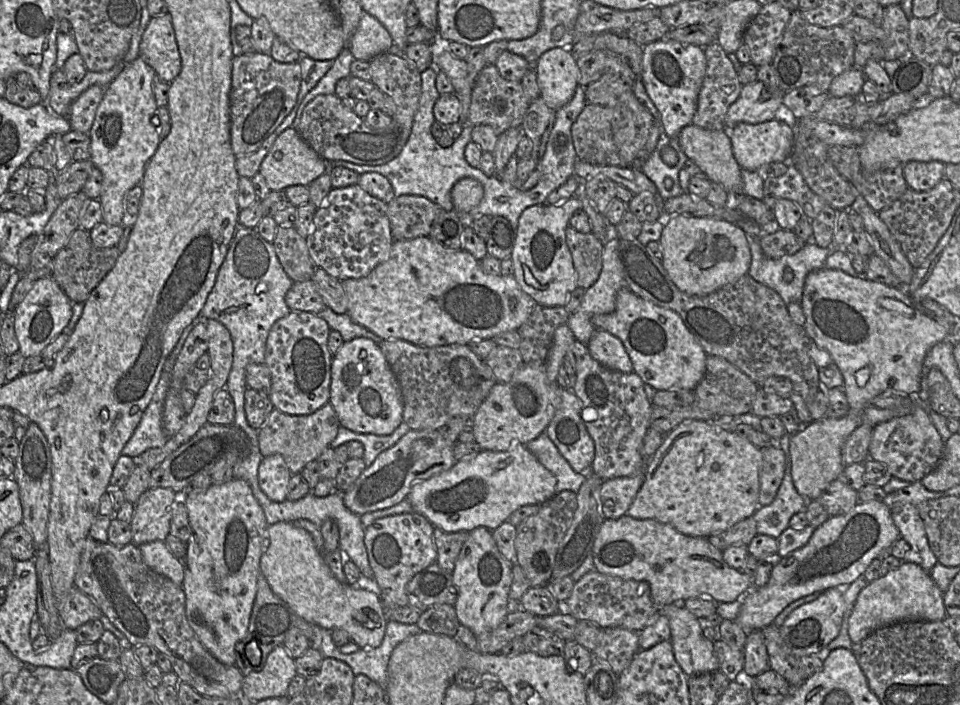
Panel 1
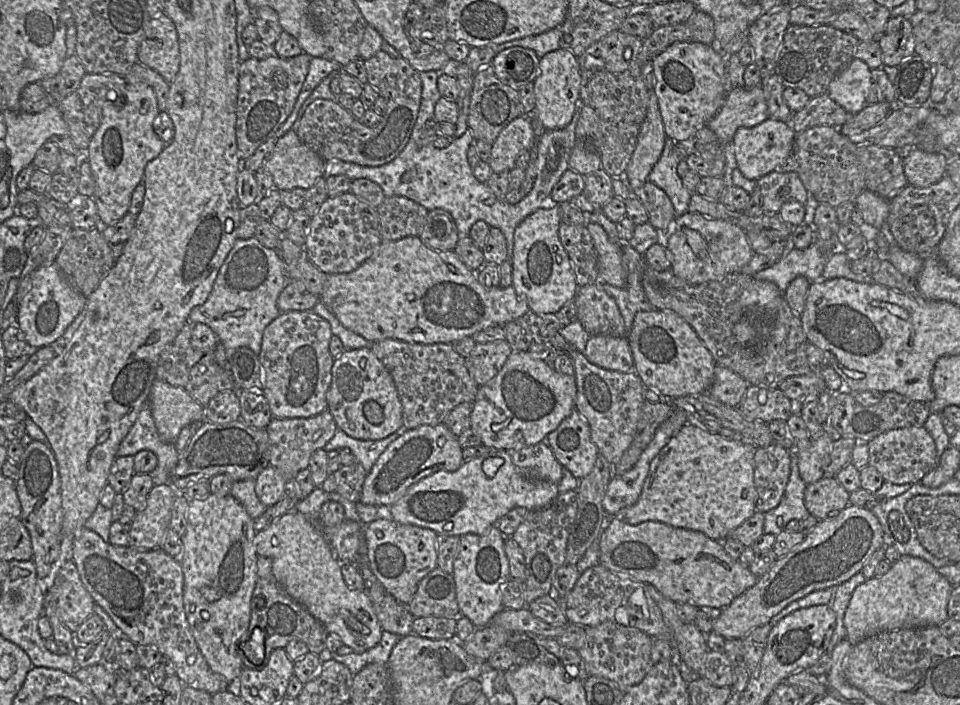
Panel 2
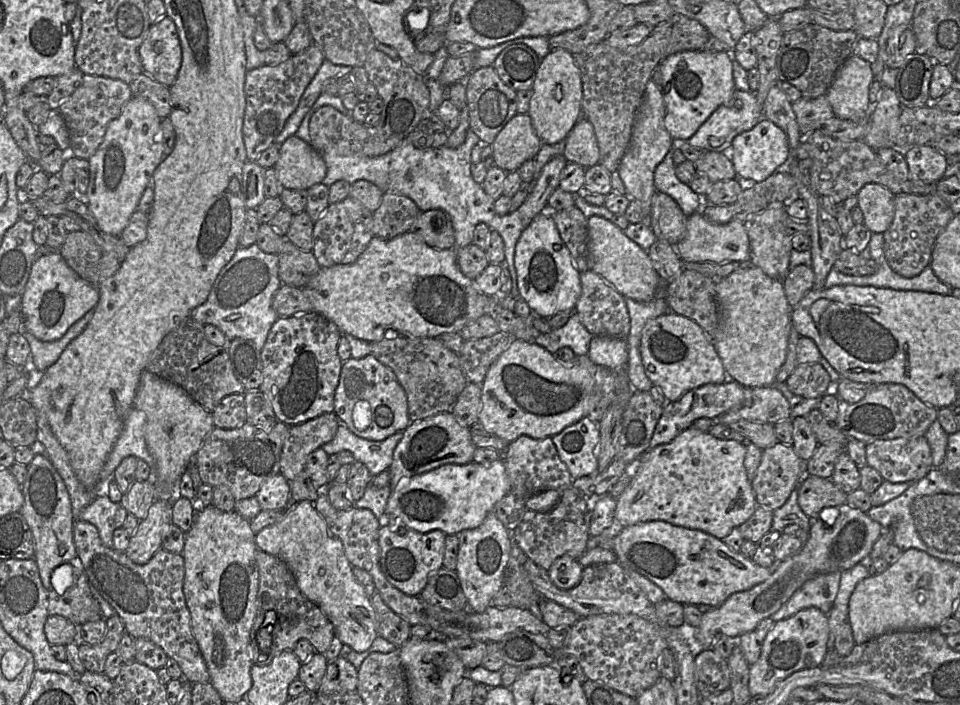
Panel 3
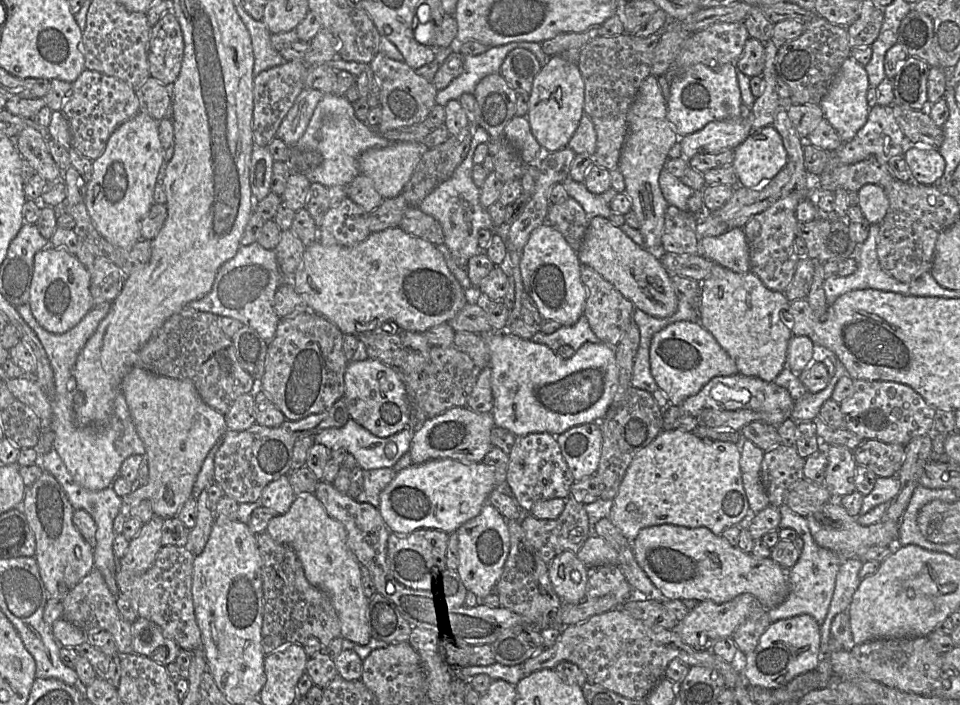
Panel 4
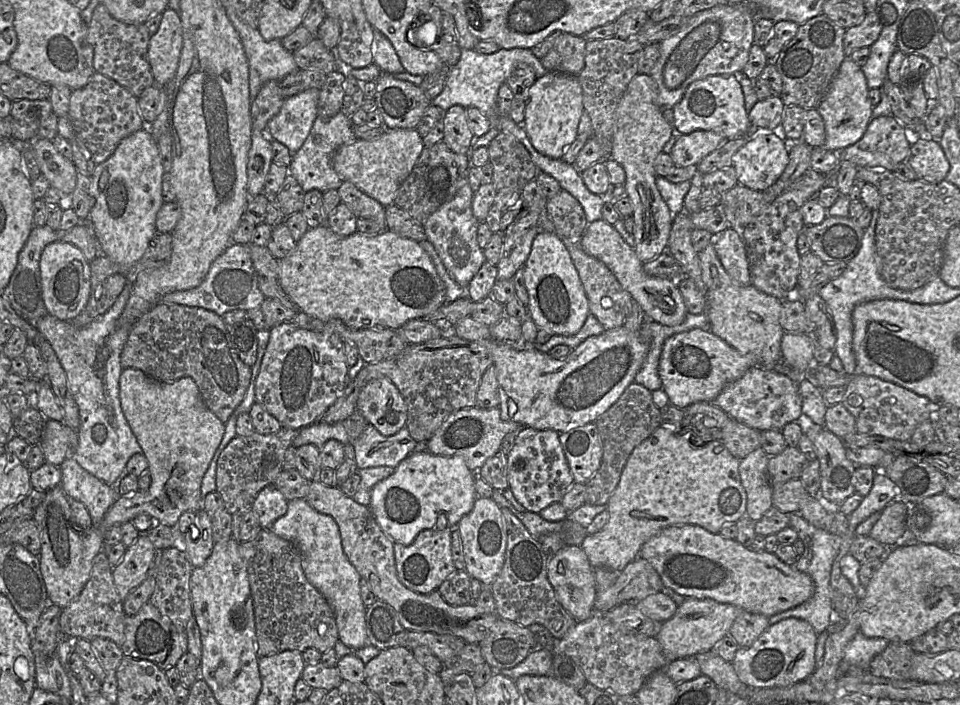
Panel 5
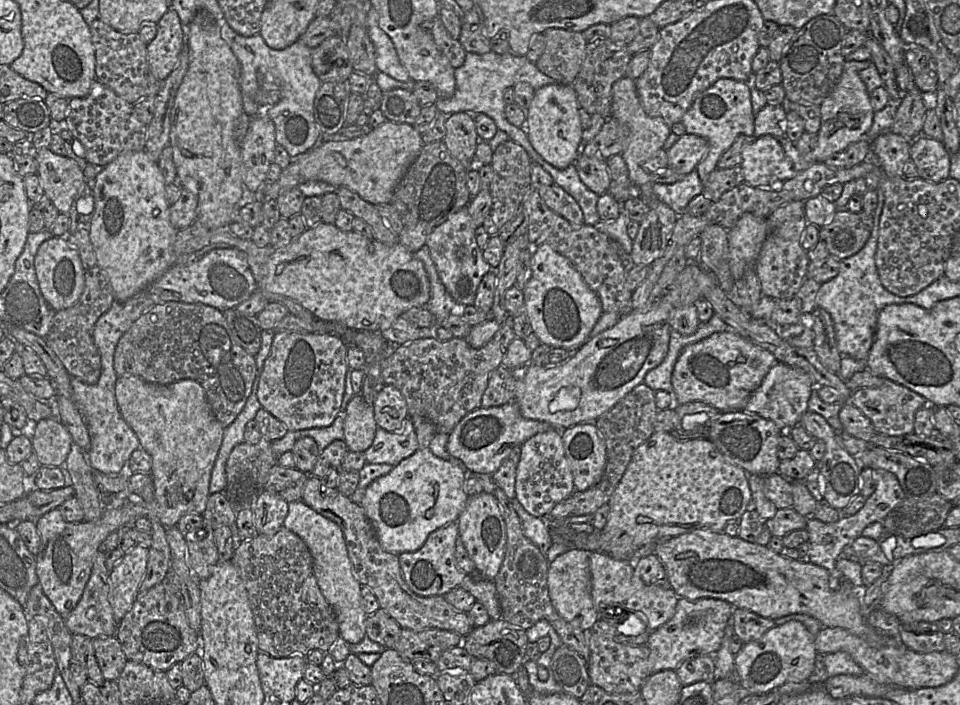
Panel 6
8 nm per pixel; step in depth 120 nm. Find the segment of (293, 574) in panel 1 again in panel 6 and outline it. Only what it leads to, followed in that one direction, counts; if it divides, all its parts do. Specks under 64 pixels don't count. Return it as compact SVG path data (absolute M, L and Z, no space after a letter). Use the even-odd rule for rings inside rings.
M302 500L288 504L283 527L294 532L307 545L313 558L313 572L317 584L335 613L340 636L351 644L362 641L366 636L367 618L361 597L362 585L353 574L341 528L332 520L311 509Z

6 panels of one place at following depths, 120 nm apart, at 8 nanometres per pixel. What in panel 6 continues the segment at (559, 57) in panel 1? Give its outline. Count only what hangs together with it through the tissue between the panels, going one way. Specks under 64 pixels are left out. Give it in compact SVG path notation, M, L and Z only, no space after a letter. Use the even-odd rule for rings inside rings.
M553 83L535 90L526 111L526 133L534 150L555 168L565 169L579 156L583 128L577 94L570 84Z

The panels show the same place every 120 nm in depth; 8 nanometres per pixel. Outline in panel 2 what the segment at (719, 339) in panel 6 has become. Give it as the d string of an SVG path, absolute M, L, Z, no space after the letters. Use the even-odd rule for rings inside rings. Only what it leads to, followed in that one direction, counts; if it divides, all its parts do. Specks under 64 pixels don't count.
M674 311L637 312L627 339L634 370L644 385L657 389L664 399L678 399L710 388L717 363L690 324Z

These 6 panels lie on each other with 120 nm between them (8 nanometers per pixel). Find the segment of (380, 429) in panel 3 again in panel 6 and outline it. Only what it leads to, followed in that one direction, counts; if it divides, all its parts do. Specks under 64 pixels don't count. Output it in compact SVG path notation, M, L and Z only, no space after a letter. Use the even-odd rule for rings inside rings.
M392 385L383 386L373 401L377 426L386 432L399 434L408 417L408 407L402 393Z

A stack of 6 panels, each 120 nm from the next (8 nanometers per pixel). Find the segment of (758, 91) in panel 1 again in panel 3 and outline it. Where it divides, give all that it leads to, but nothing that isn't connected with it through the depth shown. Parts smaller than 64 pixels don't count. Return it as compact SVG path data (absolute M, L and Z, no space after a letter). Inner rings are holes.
M735 89L729 103L718 107L687 142L702 150L723 153L737 135L751 130L762 118L763 105L759 103L755 92Z

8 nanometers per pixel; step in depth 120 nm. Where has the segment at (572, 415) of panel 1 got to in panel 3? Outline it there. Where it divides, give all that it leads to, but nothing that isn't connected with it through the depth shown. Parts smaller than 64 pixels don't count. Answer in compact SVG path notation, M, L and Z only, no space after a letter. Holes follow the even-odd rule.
M586 416L554 435L552 440L560 459L568 467L572 480L589 476L597 471L599 423Z

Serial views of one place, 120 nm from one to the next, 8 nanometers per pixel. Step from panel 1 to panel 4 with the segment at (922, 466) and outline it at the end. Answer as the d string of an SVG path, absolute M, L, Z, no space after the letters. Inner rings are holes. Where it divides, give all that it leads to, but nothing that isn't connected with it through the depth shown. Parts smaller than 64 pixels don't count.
M865 440L853 451L853 456L857 465L870 469L877 477L895 477L903 465L904 446Z

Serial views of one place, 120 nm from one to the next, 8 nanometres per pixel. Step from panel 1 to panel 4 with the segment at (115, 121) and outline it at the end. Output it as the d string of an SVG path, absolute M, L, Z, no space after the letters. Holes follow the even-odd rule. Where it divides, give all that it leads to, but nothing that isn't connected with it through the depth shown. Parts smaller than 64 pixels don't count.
M139 111L111 134L105 151L93 161L93 173L87 183L85 205L97 230L107 241L130 250L138 241L145 240L141 237L141 221L155 204L154 189L164 172L159 121Z

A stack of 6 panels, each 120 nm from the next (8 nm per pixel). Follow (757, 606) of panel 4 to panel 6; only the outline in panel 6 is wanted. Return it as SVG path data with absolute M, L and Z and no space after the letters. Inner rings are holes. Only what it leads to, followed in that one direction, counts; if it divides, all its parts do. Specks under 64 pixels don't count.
M679 598L672 618L653 631L646 643L652 654L652 673L661 670L675 670L684 661L698 656L714 656L720 648L733 610L734 607L720 599Z

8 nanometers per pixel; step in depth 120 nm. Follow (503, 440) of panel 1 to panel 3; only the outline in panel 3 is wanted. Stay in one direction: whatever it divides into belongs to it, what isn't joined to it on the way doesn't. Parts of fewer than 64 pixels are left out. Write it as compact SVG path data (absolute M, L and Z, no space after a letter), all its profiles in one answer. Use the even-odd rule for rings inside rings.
M515 339L491 365L483 381L479 423L486 431L511 443L522 435L534 439L553 437L564 428L588 416L594 410L595 373L599 367L588 355L562 363L536 342Z

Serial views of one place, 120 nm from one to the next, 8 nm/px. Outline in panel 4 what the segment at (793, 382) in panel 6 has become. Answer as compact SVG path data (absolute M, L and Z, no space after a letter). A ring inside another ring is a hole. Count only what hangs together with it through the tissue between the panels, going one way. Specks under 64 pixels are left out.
M739 373L731 376L718 376L712 378L696 395L688 397L680 405L668 405L663 408L663 430L674 429L674 423L678 418L684 415L697 417L704 409L721 411L749 409L763 412L766 416L762 422L777 427L791 417L794 402L789 391L775 382L766 382L760 378Z

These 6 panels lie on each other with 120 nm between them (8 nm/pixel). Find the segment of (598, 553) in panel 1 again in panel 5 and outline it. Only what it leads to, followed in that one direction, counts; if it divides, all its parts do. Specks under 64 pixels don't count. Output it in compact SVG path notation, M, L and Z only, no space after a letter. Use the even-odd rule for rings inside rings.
M675 525L661 530L643 544L639 557L652 565L666 589L685 598L710 598L766 617L794 608L814 593L811 577L782 562L774 553L755 552L736 539L710 533L699 525Z

